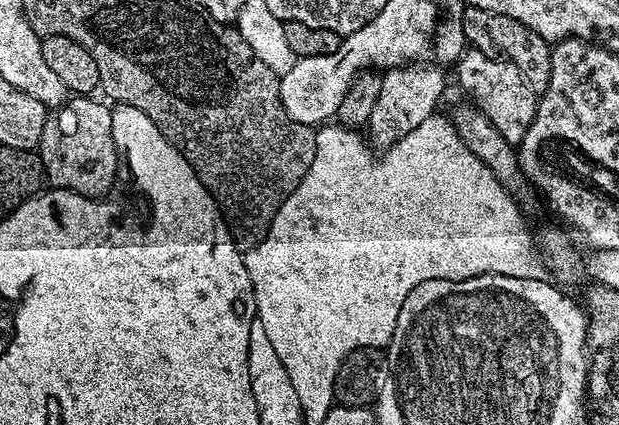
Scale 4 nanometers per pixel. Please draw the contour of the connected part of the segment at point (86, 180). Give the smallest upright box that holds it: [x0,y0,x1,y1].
[37,96,119,199]

